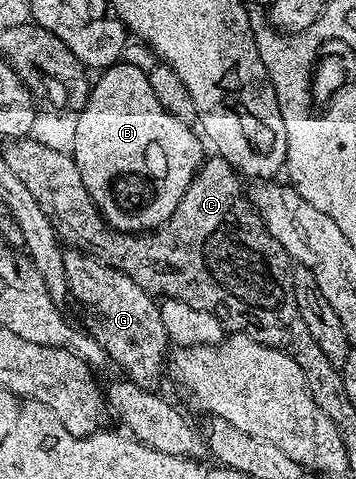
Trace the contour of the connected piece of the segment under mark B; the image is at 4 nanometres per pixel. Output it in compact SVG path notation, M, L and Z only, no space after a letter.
M127 62L113 64L100 74L103 76L99 80L94 80L86 105L75 115L77 137L73 158L81 173L81 181L85 181L85 189L89 189L89 197L93 197L103 220L114 231L142 233L160 227L173 209L177 209L191 178L204 161L204 140L194 126L173 117L163 108L161 101L153 97L147 71Z

